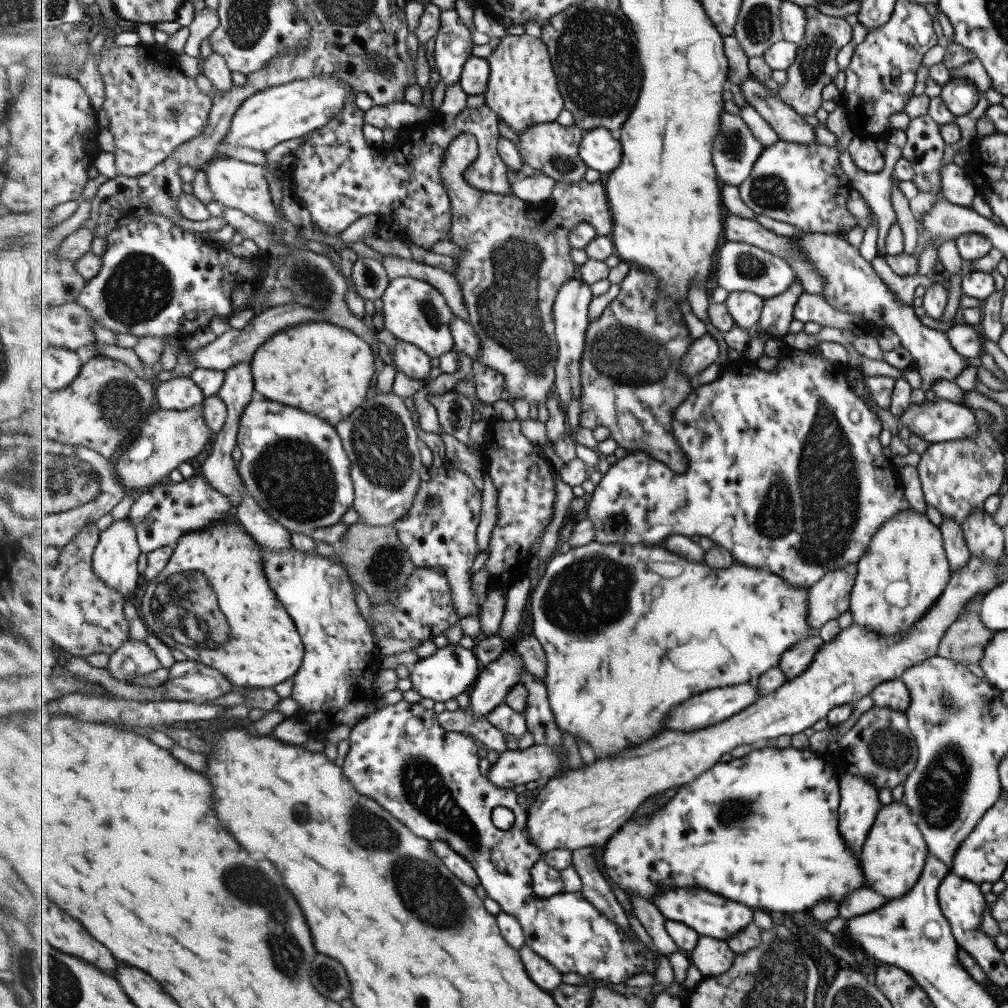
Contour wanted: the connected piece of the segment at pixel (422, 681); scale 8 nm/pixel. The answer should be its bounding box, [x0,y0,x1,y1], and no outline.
[410,644,480,703]

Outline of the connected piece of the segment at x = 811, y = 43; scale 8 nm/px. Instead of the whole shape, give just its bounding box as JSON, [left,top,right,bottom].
[775,8,851,116]

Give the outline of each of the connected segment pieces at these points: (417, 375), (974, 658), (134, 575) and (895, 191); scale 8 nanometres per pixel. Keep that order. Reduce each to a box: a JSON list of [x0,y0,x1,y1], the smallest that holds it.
[[377,330,431,381],[936,609,994,664],[94,518,143,596],[889,173,917,254]]

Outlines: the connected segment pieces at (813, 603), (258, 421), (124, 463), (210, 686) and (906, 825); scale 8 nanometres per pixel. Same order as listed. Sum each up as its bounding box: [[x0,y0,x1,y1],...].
[[806,564,857,630],[237,395,356,533],[115,404,214,490],[162,661,231,702],[861,801,927,900]]

